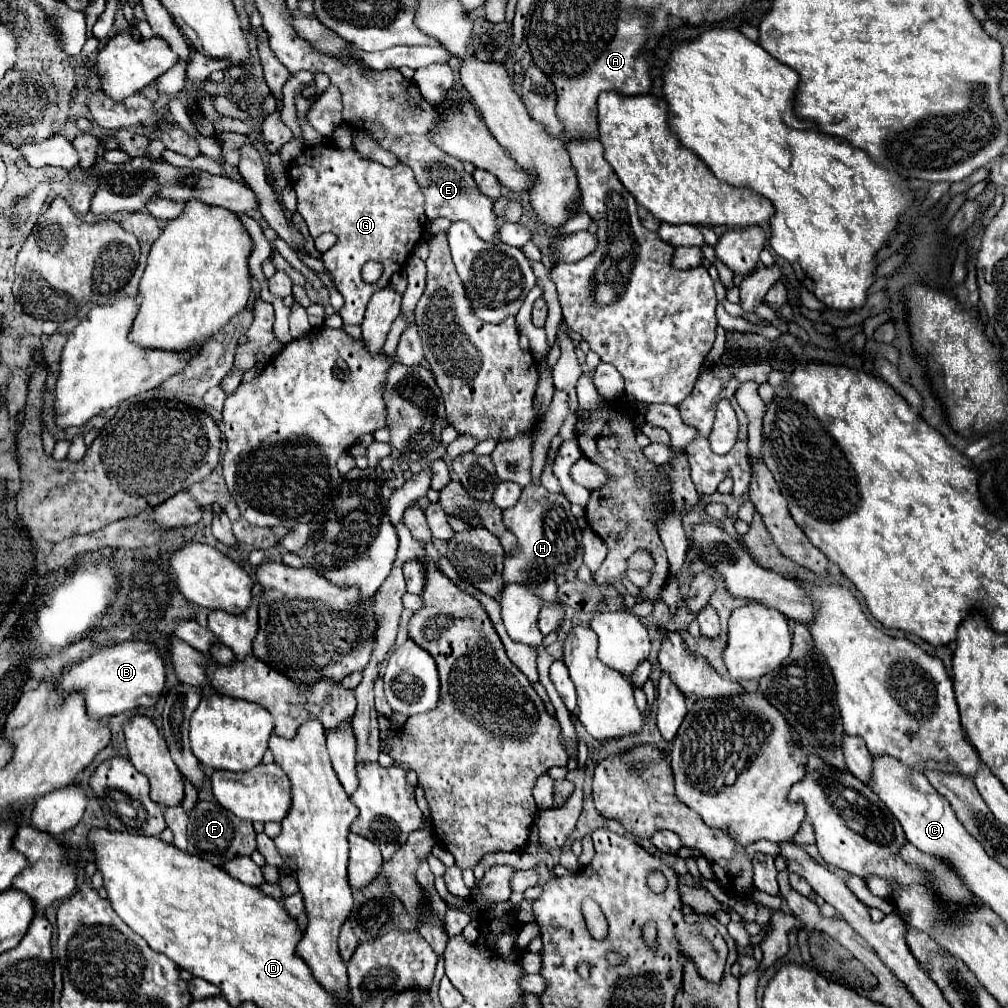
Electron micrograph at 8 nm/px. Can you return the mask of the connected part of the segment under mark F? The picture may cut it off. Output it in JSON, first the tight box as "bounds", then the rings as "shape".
{"bounds":[188,801,256,865],"shape":[[[198,801],[190,813],[188,823],[188,853],[198,855],[214,865],[224,865],[232,857],[238,855],[252,855],[256,851],[256,831],[252,827],[250,835],[250,823],[238,819],[228,809],[222,809],[218,803],[212,801]]]}

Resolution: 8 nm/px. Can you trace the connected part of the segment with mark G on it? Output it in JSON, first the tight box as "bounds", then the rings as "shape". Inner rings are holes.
{"bounds":[290,139,426,303],"shape":[[[326,139],[316,147],[304,149],[304,153],[290,163],[290,183],[298,193],[298,213],[304,217],[310,235],[318,237],[326,231],[338,235],[336,245],[330,251],[326,251],[326,269],[332,273],[334,285],[340,295],[360,295],[360,303],[368,303],[374,291],[386,287],[390,277],[396,271],[400,271],[400,257],[404,265],[408,255],[414,251],[416,243],[422,239],[426,225],[424,195],[408,165],[398,163],[396,167],[388,169],[372,159],[362,157],[356,149],[336,149],[336,145]],[[366,261],[382,263],[384,273],[378,279],[378,283],[362,281],[360,271]]]}

